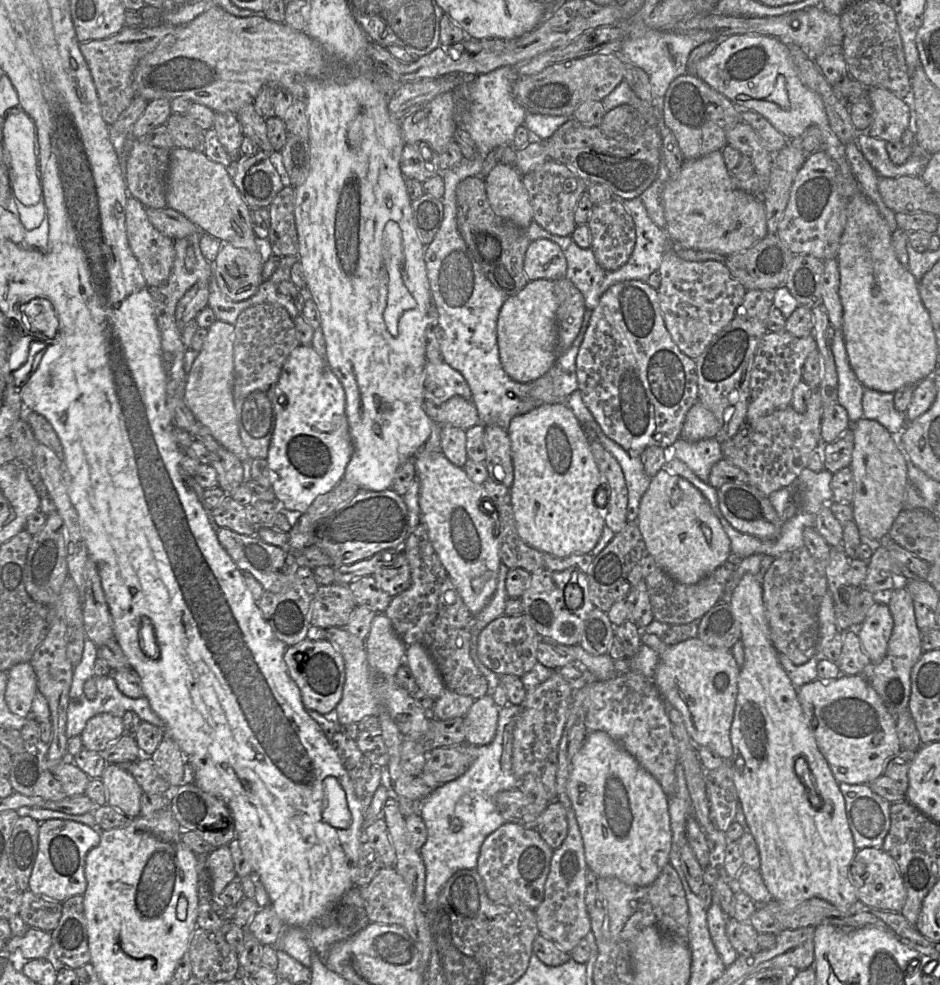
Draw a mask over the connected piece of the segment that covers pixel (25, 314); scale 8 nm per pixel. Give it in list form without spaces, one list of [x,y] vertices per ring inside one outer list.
[[[34,298],[20,306],[25,327],[32,335],[44,341],[53,339],[58,331],[58,318],[47,299]]]

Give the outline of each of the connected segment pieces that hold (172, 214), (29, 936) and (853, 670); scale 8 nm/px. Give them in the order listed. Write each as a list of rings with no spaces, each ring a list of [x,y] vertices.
[[[145,207],[145,209],[151,224],[172,240],[184,238],[194,233],[204,233],[189,219],[172,208]]]
[[[29,928],[23,936],[12,936],[5,944],[4,953],[20,950],[25,960],[46,959],[51,948],[51,932]]]
[[[850,629],[843,633],[843,646],[838,667],[841,674],[863,674],[871,664],[869,657],[863,650],[857,629]]]

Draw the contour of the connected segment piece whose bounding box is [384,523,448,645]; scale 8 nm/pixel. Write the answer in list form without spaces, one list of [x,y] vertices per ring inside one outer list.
[[[419,523],[403,544],[409,563],[411,584],[409,588],[392,598],[384,614],[390,619],[393,629],[405,645],[421,642],[424,634],[438,617],[438,599],[441,586],[448,577],[432,543],[429,540],[427,527]]]

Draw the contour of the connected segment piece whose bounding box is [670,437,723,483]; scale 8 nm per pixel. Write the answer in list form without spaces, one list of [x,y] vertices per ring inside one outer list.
[[[679,437],[670,454],[685,463],[705,483],[708,483],[713,465],[723,459],[721,444],[715,438],[689,442]]]

